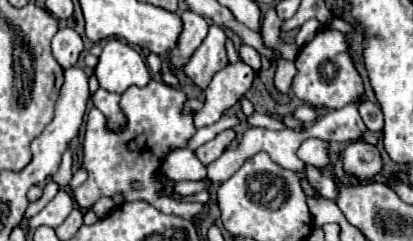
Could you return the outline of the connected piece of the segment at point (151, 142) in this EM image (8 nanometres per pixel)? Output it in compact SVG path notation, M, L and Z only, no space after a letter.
M152 79L142 89L130 87L120 101L120 109L126 117L126 125L120 131L108 129L108 119L96 107L92 107L82 143L82 169L86 169L88 179L72 191L76 205L80 209L90 209L100 197L122 195L124 203L146 201L162 213L172 213L198 225L204 205L184 201L180 193L164 183L166 175L162 173L162 163L168 153L186 147L196 133L194 113L184 113L186 101L188 97L182 93L182 89L170 87L164 81Z

